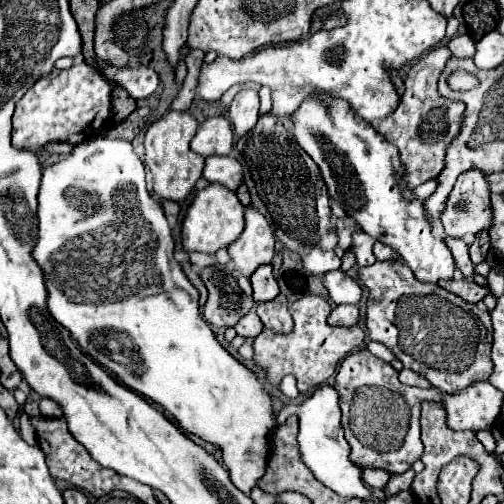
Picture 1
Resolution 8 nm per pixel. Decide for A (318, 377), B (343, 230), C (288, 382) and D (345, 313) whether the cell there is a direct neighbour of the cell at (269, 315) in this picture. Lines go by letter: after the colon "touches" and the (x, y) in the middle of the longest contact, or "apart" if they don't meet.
A: touches (292, 326)
B: apart
C: apart
D: apart

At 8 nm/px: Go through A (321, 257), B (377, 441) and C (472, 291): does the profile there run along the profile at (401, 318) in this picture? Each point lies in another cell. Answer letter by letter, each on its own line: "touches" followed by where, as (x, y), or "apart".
A: apart
B: touches (438, 389)
C: touches (457, 295)

